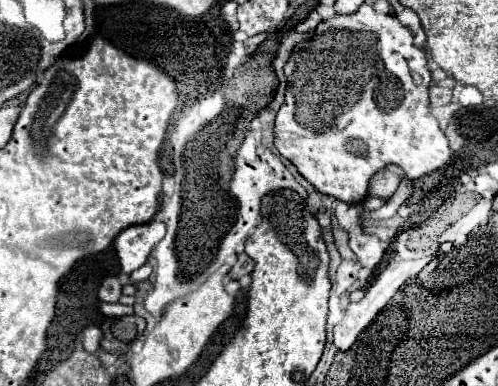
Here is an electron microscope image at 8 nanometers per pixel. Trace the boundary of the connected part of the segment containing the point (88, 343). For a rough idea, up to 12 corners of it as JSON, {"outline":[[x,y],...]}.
{"outline":[[98,326],[84,330],[86,352],[96,352],[100,348],[102,330]]}

